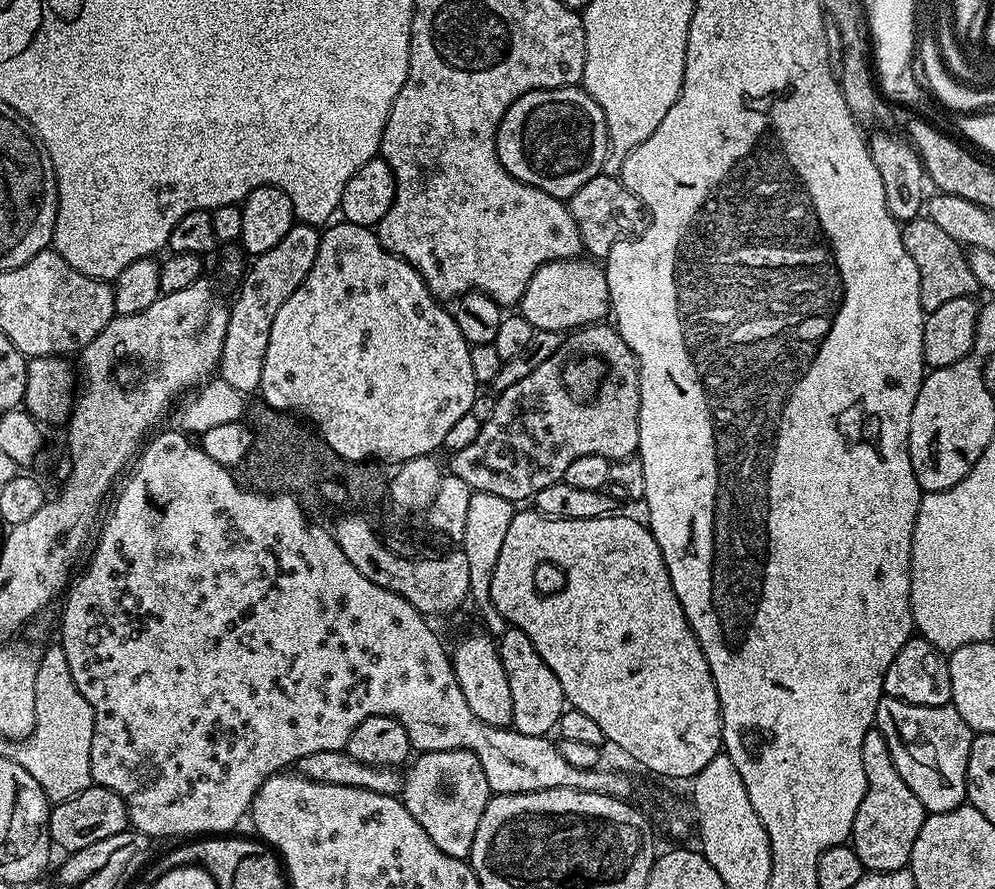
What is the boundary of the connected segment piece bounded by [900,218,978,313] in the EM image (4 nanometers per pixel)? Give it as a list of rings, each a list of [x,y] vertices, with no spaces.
[[[917,218],[902,224],[900,237],[902,246],[906,246],[906,254],[910,254],[910,258],[914,258],[914,266],[918,266],[920,301],[925,313],[938,310],[942,302],[972,296],[977,291],[978,285],[970,270],[965,249],[958,242],[954,242],[950,234],[942,231],[942,226],[934,226],[934,222],[927,218]]]

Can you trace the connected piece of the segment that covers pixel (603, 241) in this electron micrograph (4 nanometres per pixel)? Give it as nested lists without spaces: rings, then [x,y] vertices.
[[[601,174],[590,178],[586,186],[582,186],[571,196],[567,206],[574,222],[578,222],[578,234],[584,243],[583,251],[592,258],[608,257],[618,241],[635,237],[646,224],[644,205],[635,194],[626,190],[624,183],[615,176]]]

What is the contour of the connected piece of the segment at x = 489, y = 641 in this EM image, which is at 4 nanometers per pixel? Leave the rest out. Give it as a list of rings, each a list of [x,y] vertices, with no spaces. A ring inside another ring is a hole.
[[[483,631],[472,632],[469,636],[464,636],[456,644],[456,649],[451,649],[452,669],[458,678],[458,686],[462,686],[462,695],[466,697],[466,703],[470,705],[470,710],[495,728],[507,728],[512,723],[514,714],[514,705],[510,698],[510,682],[506,682],[506,670],[502,670],[500,655],[496,649],[497,641],[493,637],[485,634]]]

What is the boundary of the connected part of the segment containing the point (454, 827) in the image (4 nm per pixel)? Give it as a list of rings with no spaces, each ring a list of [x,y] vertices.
[[[434,750],[421,752],[407,765],[408,773],[402,776],[402,799],[406,810],[430,834],[430,842],[442,850],[442,854],[450,854],[459,860],[471,857],[474,846],[474,834],[478,830],[478,822],[482,822],[482,814],[490,799],[490,789],[486,782],[486,770],[482,770],[482,762],[470,750]]]

